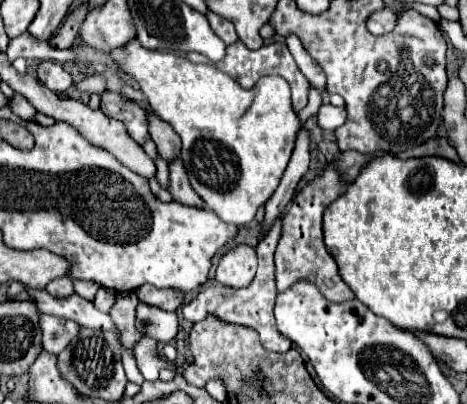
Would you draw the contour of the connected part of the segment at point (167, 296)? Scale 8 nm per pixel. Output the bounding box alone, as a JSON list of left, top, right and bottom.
[136,284,184,311]

